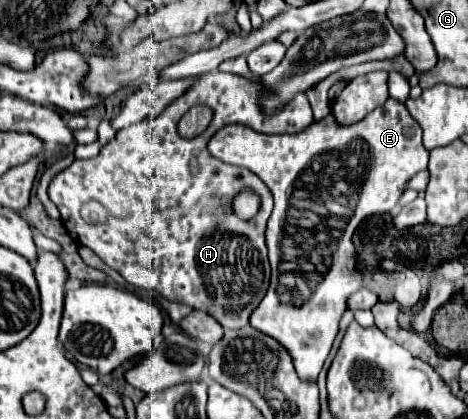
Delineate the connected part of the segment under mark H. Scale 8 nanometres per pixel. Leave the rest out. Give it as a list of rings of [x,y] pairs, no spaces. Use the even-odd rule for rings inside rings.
[[[207,73],[203,75],[181,99],[173,101],[157,119],[141,121],[127,129],[121,129],[117,137],[107,143],[101,153],[93,159],[81,161],[75,159],[63,173],[57,173],[49,183],[49,199],[57,205],[63,225],[67,227],[69,235],[75,243],[89,247],[103,263],[113,267],[121,277],[141,289],[157,291],[169,301],[185,303],[193,309],[201,309],[213,315],[223,327],[241,329],[249,323],[249,315],[261,303],[269,287],[269,259],[265,247],[265,225],[273,211],[273,195],[267,185],[255,177],[249,169],[227,165],[211,153],[207,153],[207,141],[211,133],[219,127],[229,123],[243,123],[259,133],[299,133],[313,123],[313,111],[305,95],[295,97],[287,107],[283,107],[275,115],[265,115],[257,101],[263,97],[263,87],[255,85],[239,75],[231,73]],[[193,105],[207,105],[213,109],[213,119],[209,127],[193,137],[185,139],[177,133],[179,119],[193,107]],[[243,185],[251,185],[261,197],[263,207],[253,221],[235,221],[235,213],[231,213],[229,201],[239,193],[237,189]],[[99,203],[107,209],[107,219],[103,223],[93,223],[83,219],[81,205]]]

